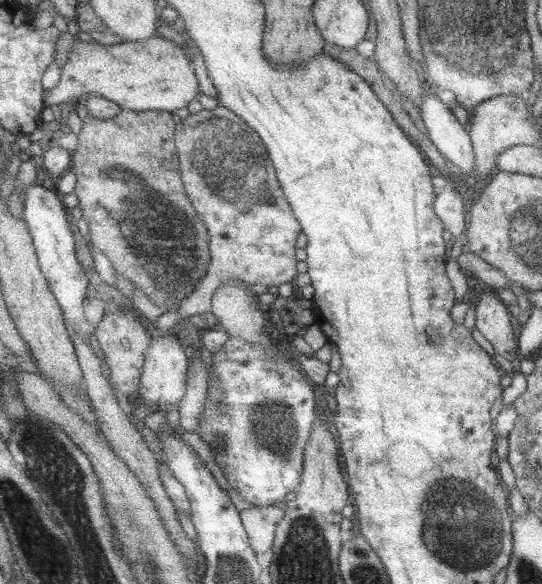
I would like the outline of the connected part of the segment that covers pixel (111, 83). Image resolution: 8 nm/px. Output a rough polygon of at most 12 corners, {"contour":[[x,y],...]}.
{"contour":[[157,36],[74,41],[47,110],[85,93],[175,112],[201,92],[190,56]]}

